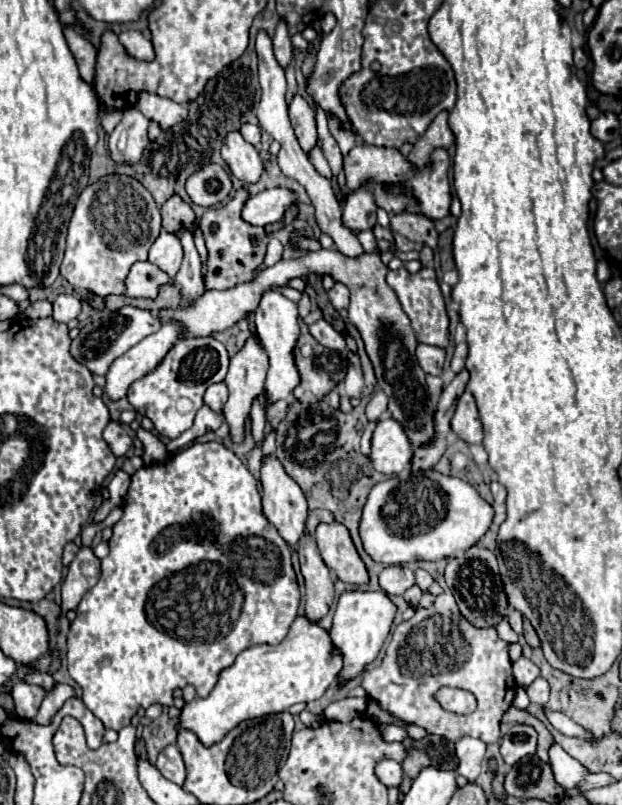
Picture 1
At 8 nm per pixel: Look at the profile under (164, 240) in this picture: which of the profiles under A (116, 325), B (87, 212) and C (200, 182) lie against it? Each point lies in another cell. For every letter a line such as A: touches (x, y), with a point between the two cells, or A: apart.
A: apart
B: touches (152, 243)
C: apart

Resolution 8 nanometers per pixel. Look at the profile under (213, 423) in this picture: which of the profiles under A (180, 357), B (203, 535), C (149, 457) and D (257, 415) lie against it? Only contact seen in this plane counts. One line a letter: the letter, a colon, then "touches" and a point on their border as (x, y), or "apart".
A: touches (190, 427)
B: touches (182, 448)
C: touches (166, 447)
D: apart

